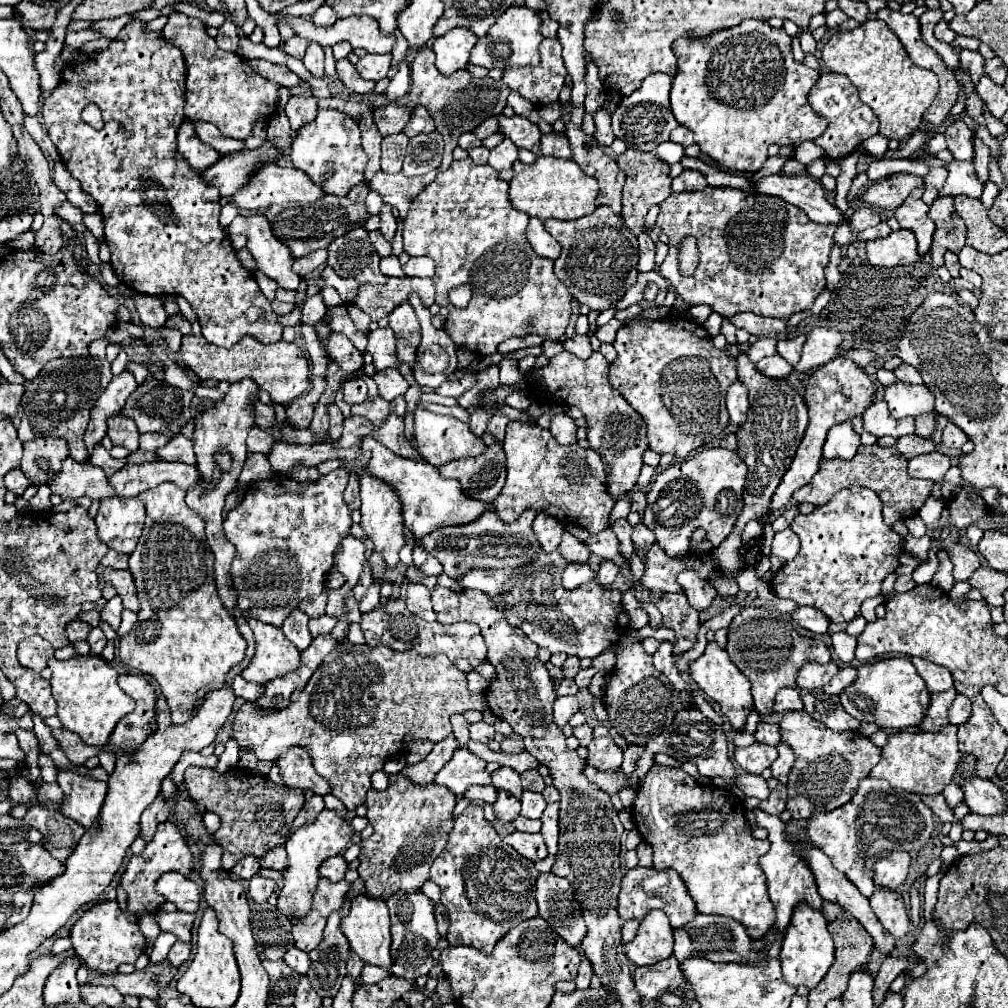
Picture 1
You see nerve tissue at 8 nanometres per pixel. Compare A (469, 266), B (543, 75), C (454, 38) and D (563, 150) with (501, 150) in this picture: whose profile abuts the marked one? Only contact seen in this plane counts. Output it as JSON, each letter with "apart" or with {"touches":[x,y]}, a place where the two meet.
{"A":{"touches":[492,167]},"B":"apart","C":"apart","D":"apart"}

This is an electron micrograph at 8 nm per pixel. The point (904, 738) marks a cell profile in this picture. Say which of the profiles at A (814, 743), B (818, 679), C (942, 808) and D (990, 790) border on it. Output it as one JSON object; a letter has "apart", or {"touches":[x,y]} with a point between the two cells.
{"A":{"touches":[877,763]},"B":"apart","C":{"touches":[931,794]},"D":{"touches":[956,767]}}

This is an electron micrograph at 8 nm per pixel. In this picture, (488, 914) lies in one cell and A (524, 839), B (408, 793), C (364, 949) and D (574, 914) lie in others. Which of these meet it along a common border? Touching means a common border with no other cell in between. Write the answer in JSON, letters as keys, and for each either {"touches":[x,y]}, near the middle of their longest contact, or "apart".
{"A":{"touches":[517,850]},"B":{"touches":[441,851]},"C":"apart","D":{"touches":[534,895]}}

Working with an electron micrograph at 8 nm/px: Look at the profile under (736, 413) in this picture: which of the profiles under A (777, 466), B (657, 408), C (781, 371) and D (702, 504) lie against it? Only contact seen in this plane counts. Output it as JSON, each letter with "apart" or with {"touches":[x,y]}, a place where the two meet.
{"A":{"touches":[748,401]},"B":{"touches":[725,401]},"C":"apart","D":"apart"}

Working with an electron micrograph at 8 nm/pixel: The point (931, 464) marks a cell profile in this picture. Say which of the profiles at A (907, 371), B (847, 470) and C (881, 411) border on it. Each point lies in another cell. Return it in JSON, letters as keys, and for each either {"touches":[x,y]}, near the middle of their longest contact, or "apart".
{"A":"apart","B":{"touches":[915,477]},"C":"apart"}

